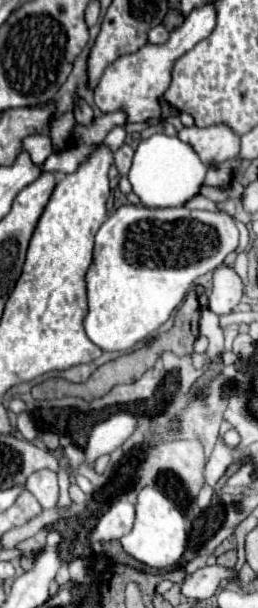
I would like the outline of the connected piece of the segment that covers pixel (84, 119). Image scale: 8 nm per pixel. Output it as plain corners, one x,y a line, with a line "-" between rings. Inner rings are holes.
78,102
74,106
74,116
76,116
76,122
82,126
90,126
94,122
94,112
86,102

